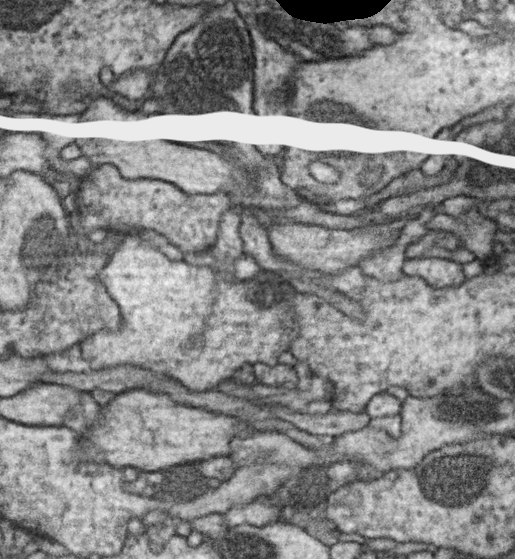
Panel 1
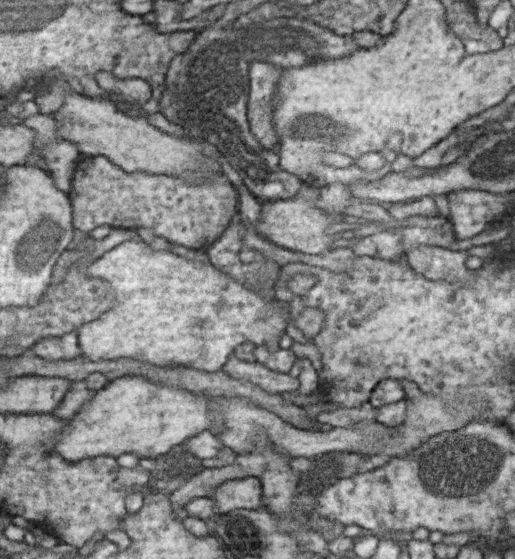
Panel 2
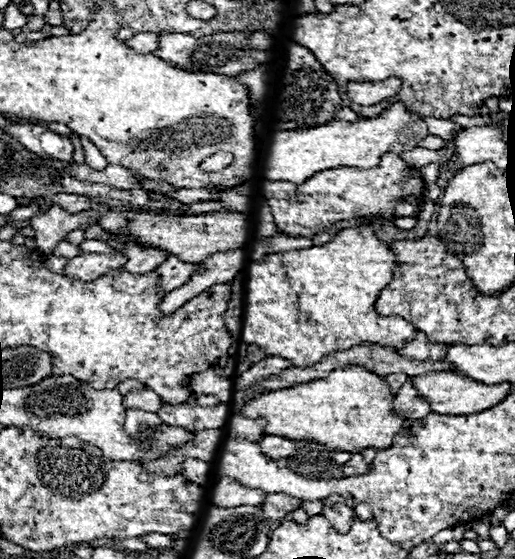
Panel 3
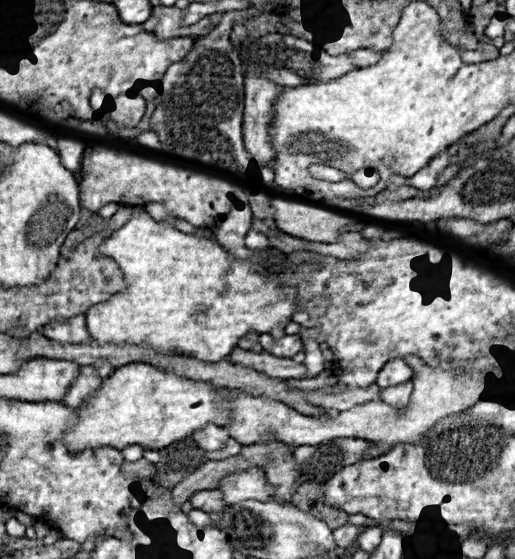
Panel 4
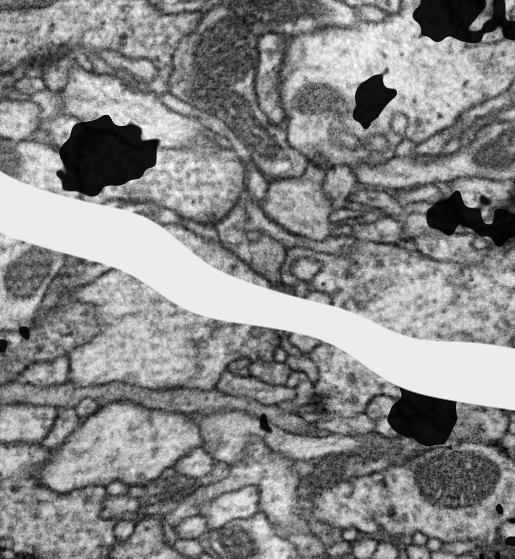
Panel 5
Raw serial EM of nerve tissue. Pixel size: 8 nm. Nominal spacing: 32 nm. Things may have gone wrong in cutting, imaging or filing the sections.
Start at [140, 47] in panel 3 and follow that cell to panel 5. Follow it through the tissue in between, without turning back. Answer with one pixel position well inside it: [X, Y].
[371, 14]

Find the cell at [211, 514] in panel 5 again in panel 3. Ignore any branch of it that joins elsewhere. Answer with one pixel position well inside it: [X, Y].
[225, 493]

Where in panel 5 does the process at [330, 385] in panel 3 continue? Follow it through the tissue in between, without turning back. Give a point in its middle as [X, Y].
[119, 442]

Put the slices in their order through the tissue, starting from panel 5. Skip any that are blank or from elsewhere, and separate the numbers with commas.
5, 2, 4, 1, 3

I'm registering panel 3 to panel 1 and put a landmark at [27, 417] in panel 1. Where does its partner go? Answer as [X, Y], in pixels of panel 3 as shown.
[472, 405]

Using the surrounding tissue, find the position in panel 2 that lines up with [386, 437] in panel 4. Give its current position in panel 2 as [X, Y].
[380, 452]

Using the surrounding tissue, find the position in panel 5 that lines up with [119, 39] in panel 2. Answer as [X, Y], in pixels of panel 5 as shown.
[126, 18]

